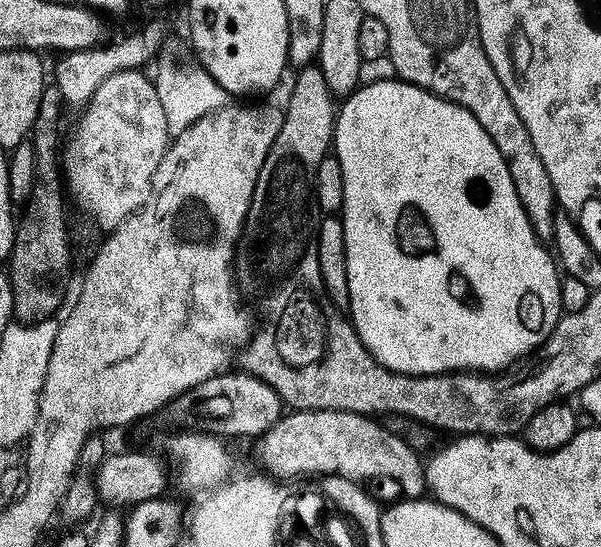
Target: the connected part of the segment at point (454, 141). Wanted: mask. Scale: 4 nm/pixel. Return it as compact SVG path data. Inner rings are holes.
M390 79L362 84L360 87L353 90L344 98L345 101L340 102L339 108L335 113L335 124L333 126L333 139L331 142L332 152L337 158L337 162L341 164L343 171L343 203L341 209L343 216L341 217L341 226L345 232L345 266L347 267L347 287L349 288L349 303L347 306L348 316L351 318L351 324L356 329L361 341L369 349L370 355L380 363L383 367L387 367L396 373L410 373L413 377L426 377L427 375L435 375L436 373L452 373L454 371L504 371L520 359L524 353L529 353L538 348L544 342L545 338L552 333L558 321L563 316L563 308L561 309L561 281L557 278L557 269L559 270L558 262L537 242L535 226L529 220L529 215L525 212L519 195L515 191L515 183L511 179L511 171L508 170L507 163L500 154L499 148L489 138L487 131L483 129L477 121L471 110L465 109L463 105L457 104L452 99L446 99L444 96L438 96L435 93L429 92L418 85L411 85L400 79Z

